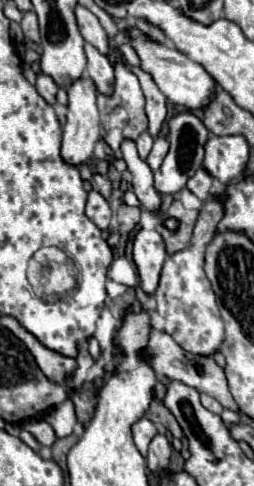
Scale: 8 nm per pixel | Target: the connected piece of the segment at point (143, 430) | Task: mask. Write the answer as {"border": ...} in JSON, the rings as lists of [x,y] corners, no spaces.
{"border":[[[142,417],[142,419],[138,419],[132,427],[132,435],[134,435],[134,443],[136,443],[136,447],[138,447],[138,451],[146,457],[146,451],[148,451],[148,443],[150,443],[150,439],[158,433],[158,429],[156,429],[156,425],[152,423],[152,421],[148,421],[146,417]]]}

